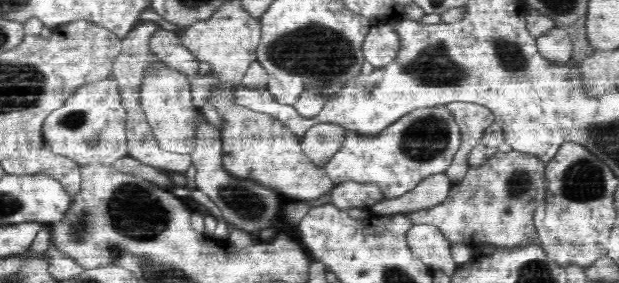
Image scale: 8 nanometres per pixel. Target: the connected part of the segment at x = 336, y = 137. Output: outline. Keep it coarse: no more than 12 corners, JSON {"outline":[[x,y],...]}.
{"outline":[[320,123],[308,128],[301,148],[324,168],[348,130]]}

